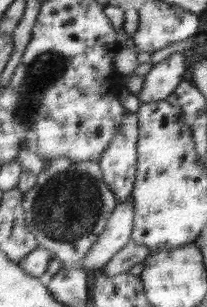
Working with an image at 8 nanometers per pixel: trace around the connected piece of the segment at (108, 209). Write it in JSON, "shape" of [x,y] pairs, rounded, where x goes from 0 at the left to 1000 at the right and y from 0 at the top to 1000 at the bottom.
{"shape":[[[280,511],[222,524],[213,550],[174,577],[164,609],[106,635],[135,752],[164,759],[184,798],[242,811],[304,857],[386,860],[502,752],[531,697],[570,668],[565,642],[493,583],[464,524],[367,528],[338,511]]]}

